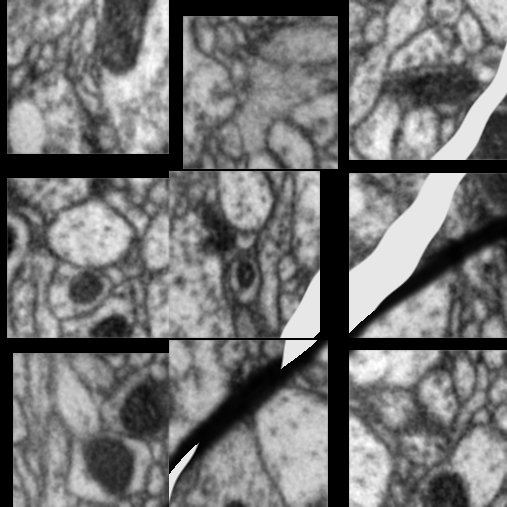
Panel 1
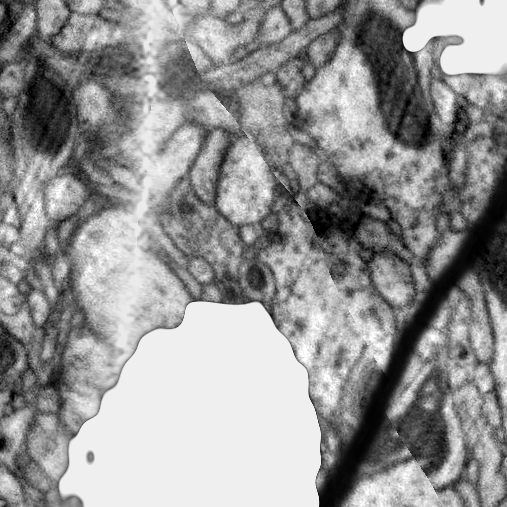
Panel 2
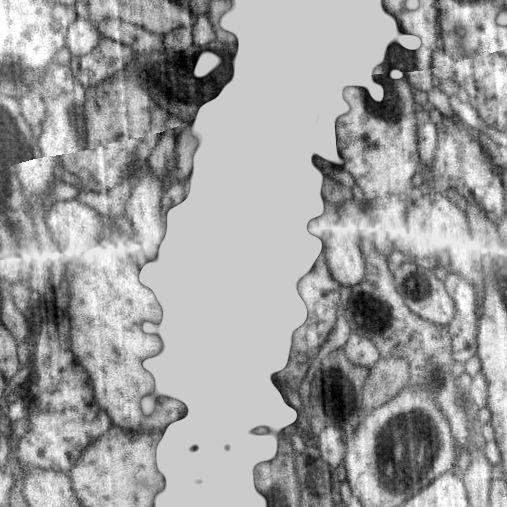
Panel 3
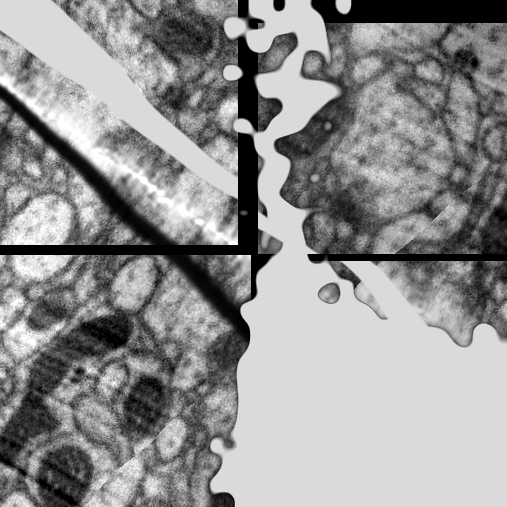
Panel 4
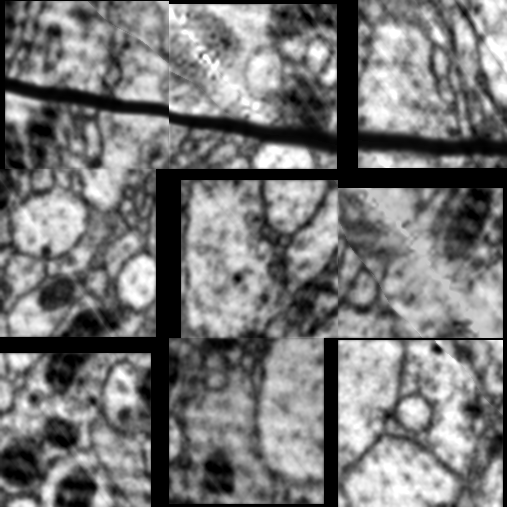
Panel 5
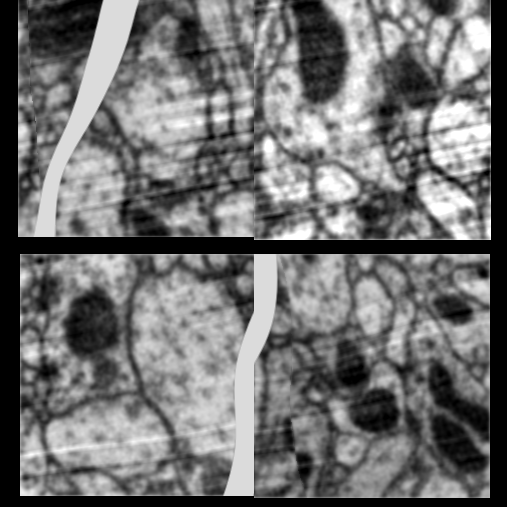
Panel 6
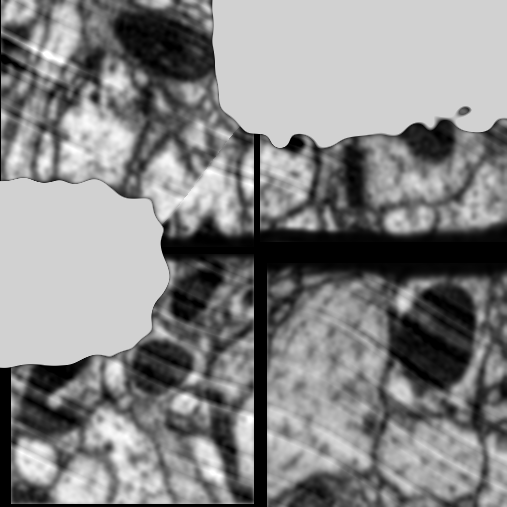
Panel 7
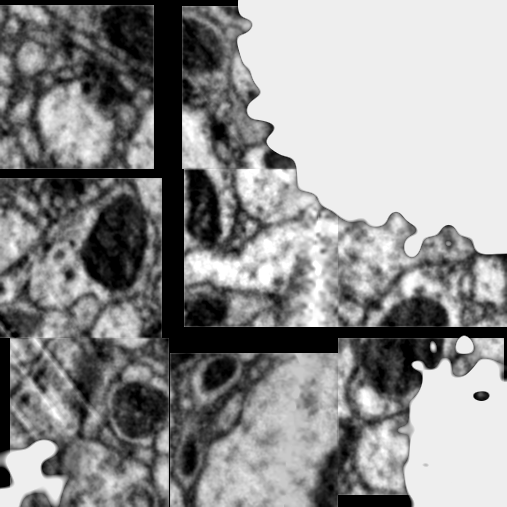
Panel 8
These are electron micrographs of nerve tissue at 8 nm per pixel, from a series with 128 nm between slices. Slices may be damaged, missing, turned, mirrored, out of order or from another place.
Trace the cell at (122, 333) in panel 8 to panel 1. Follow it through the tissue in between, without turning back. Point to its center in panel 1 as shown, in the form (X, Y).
(164, 243)

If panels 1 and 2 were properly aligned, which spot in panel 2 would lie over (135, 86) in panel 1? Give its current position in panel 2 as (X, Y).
(391, 142)

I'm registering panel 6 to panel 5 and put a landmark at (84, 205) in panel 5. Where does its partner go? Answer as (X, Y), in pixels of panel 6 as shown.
(198, 208)

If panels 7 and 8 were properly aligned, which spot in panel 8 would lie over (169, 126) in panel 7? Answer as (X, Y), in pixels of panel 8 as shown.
(194, 114)

